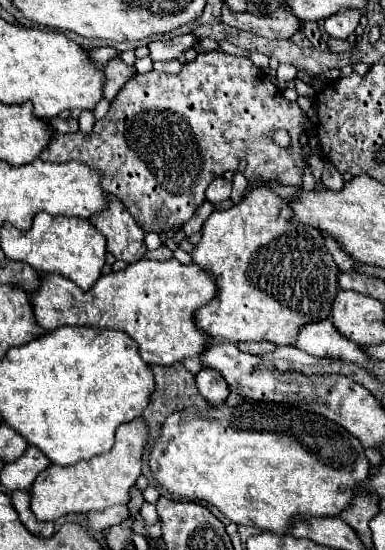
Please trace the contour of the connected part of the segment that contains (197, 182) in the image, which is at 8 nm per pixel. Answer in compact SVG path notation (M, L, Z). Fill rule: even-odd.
M210 51L210 53L200 53L192 63L186 63L182 65L182 71L176 73L176 75L170 75L170 73L158 73L158 71L148 71L144 75L136 73L122 89L120 93L112 99L112 105L110 105L110 111L106 113L106 117L102 121L98 121L92 129L90 135L82 135L82 133L70 133L70 135L62 135L62 133L56 133L56 137L52 139L52 143L48 145L48 149L42 151L40 159L42 161L56 161L56 163L66 163L66 161L82 161L82 163L88 163L92 167L98 167L102 173L104 173L104 179L102 179L102 185L112 193L116 195L124 207L130 211L130 215L134 217L134 221L144 229L144 231L154 231L154 233L164 233L164 231L170 231L172 227L178 227L178 225L184 225L196 211L196 207L200 207L206 197L204 197L204 191L206 187L220 175L224 175L226 171L232 171L236 173L238 171L238 161L244 157L248 161L246 169L244 169L244 177L248 181L256 179L256 177L262 177L262 179L278 179L282 185L302 185L302 173L304 173L304 159L302 159L302 147L298 143L298 137L302 135L304 127L302 123L306 121L306 113L298 107L298 103L290 103L282 97L282 91L266 77L264 73L264 81L262 81L262 71L246 57L234 57L234 55L228 55L224 51ZM276 129L286 129L288 135L290 135L290 147L284 149L284 147L278 147L272 139L270 139L270 133L276 131Z

